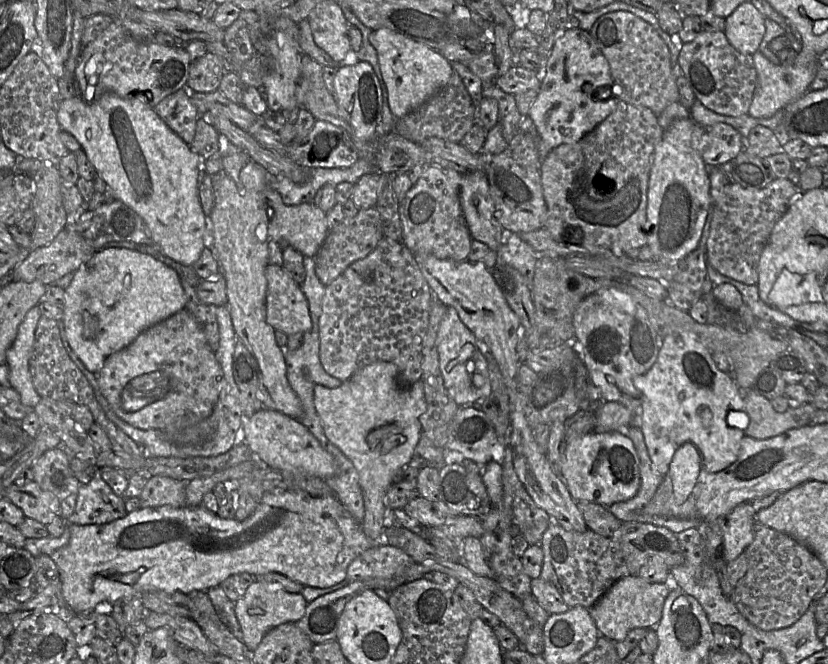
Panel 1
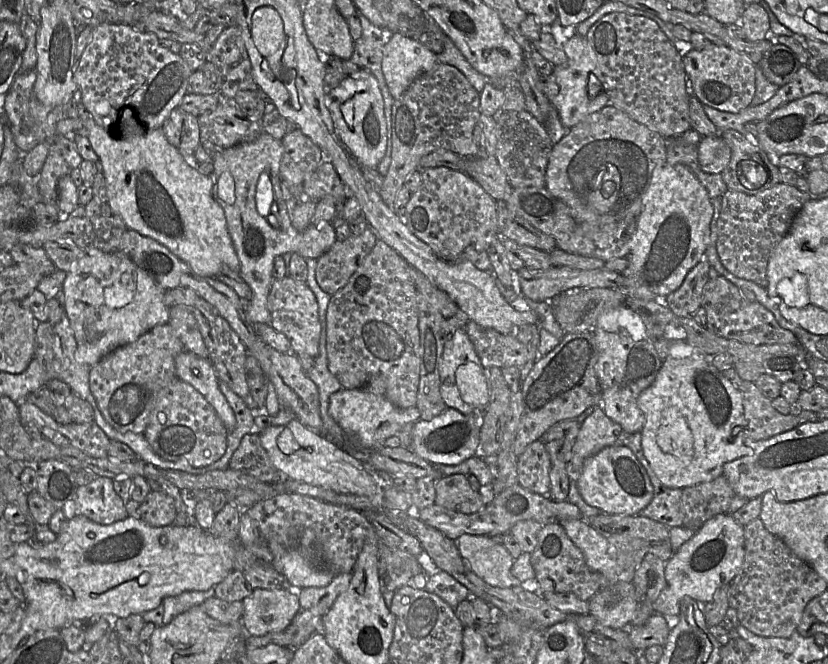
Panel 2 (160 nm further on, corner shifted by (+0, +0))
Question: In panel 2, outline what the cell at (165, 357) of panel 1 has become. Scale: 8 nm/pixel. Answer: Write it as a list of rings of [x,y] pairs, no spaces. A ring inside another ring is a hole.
[[[168,323],[157,325],[136,341],[116,348],[90,368],[89,387],[104,419],[119,432],[144,433],[158,391],[178,378],[175,358],[184,351]]]

